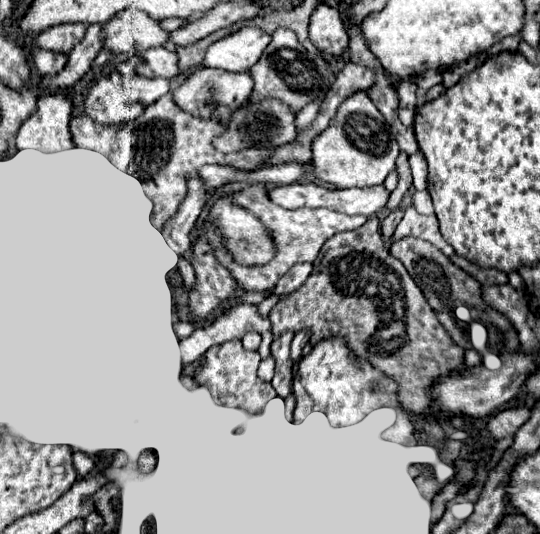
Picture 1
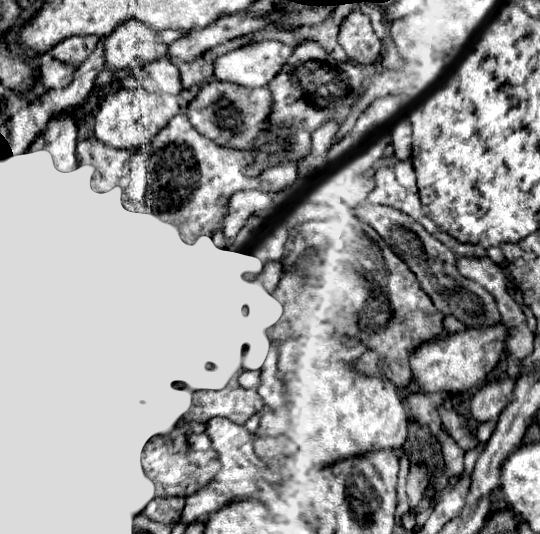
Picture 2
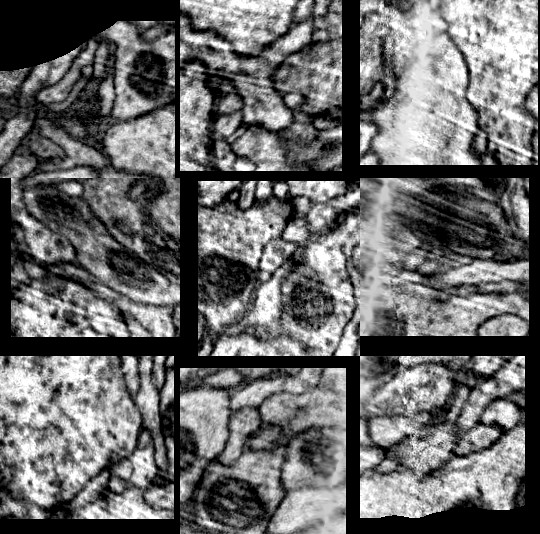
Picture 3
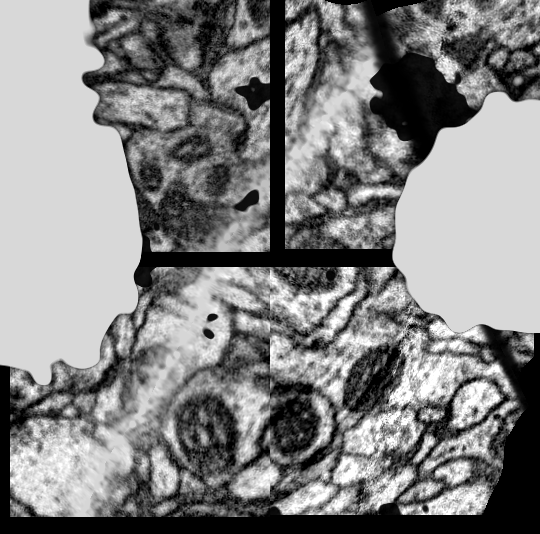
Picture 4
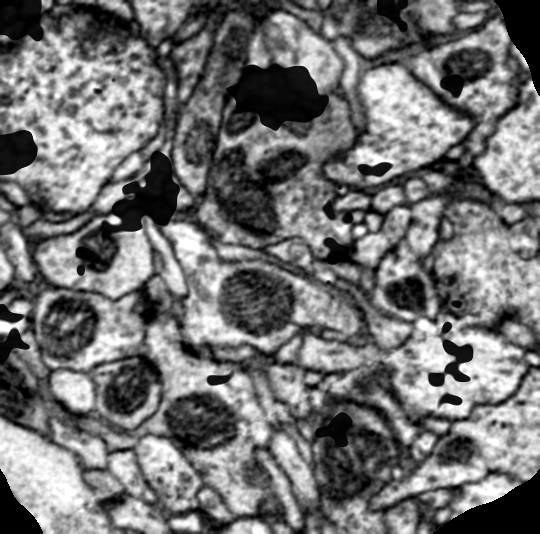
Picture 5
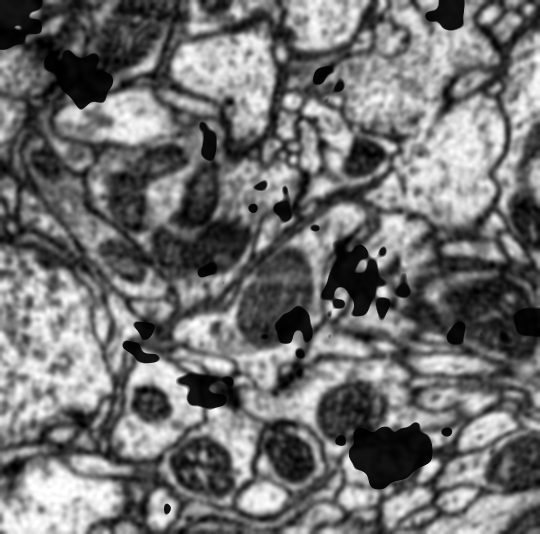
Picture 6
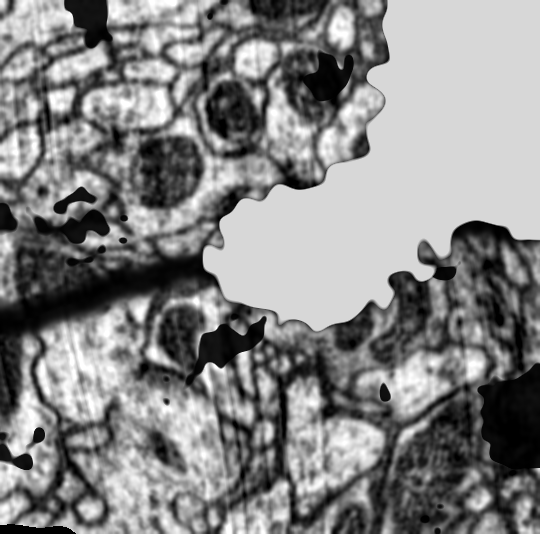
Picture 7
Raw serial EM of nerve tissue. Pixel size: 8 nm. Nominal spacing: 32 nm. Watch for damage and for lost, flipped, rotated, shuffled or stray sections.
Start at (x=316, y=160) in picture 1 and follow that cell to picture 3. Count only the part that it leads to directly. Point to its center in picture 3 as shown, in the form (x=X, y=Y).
(x=187, y=433)

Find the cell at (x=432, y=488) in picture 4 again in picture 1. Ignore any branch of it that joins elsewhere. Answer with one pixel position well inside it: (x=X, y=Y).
(x=61, y=39)

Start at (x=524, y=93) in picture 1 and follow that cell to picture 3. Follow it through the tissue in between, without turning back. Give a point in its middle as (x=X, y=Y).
(x=41, y=399)

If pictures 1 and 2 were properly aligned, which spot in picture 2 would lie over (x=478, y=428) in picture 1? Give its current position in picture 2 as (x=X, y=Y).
(x=464, y=408)

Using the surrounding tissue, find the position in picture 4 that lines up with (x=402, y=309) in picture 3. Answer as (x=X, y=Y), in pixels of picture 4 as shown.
(x=405, y=349)

